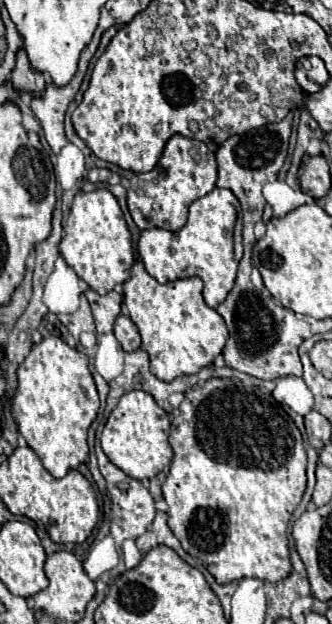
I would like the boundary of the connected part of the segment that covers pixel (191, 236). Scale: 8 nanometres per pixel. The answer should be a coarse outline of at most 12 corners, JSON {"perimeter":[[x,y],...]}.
{"perimeter":[[215,188],[137,250],[159,284],[199,276],[217,308],[237,274],[239,200]]}

